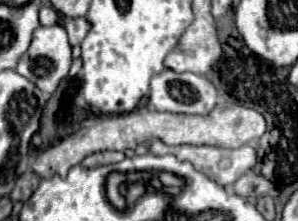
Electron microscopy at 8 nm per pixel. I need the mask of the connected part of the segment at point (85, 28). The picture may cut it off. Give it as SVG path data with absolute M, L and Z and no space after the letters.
M76 17L76 19L66 19L64 27L68 31L68 39L70 45L80 45L86 37L86 33L90 31L90 21L86 21L86 17Z

